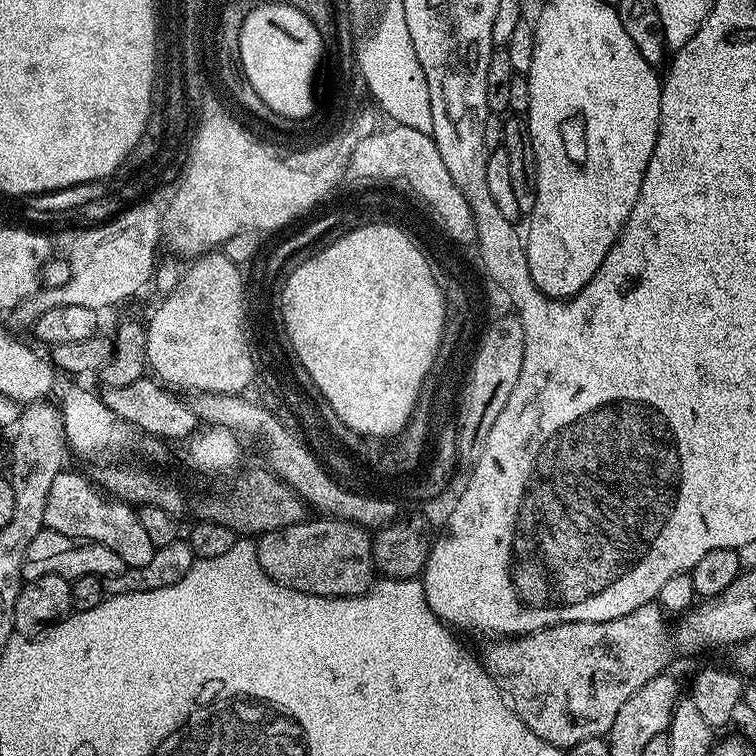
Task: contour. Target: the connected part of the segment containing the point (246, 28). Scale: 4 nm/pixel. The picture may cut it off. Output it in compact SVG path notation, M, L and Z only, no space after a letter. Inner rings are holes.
M285 2L279 4L257 3L255 15L248 15L240 33L244 36L244 65L249 71L253 84L260 88L261 95L268 99L279 111L287 111L299 115L309 110L309 83L312 80L312 64L316 64L317 31L310 18Z

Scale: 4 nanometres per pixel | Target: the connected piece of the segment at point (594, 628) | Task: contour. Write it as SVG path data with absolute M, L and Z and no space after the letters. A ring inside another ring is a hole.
M659 603L638 606L622 618L610 622L570 622L549 628L539 628L528 636L500 638L485 650L482 663L494 678L494 682L504 693L513 712L519 714L522 722L554 747L567 750L586 738L604 736L610 730L622 702L634 694L650 678L661 675L668 664L668 651L672 644L668 641L666 619Z

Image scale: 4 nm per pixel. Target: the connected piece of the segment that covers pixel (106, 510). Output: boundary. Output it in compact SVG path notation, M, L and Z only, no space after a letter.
M60 472L50 486L50 494L46 494L45 528L66 534L66 538L102 542L102 546L110 546L110 550L114 550L114 554L118 554L118 558L122 558L122 562L129 568L148 565L157 548L154 542L150 542L142 526L139 511L123 500L109 498L97 488L80 472Z

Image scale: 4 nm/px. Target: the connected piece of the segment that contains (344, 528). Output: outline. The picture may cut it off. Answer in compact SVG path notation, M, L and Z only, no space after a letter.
M305 518L300 524L263 533L256 549L258 562L270 579L315 596L360 596L373 587L378 576L369 529L349 520Z

